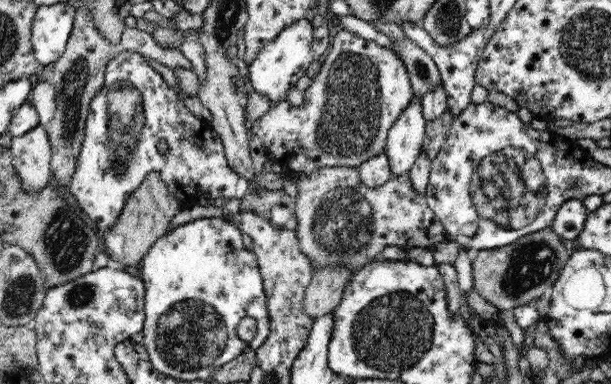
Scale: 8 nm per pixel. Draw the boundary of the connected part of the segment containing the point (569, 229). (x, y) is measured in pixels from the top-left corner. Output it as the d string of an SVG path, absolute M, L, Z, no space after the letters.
M577 199L567 200L559 206L550 229L566 244L570 243L583 228L588 210Z

